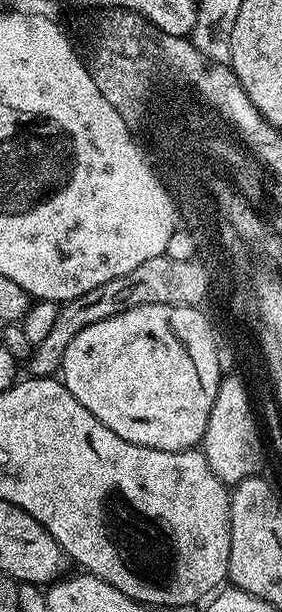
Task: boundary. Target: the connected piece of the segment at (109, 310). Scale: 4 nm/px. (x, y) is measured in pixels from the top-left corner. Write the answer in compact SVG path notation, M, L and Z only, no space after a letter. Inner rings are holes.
M159 256L158 258L150 258L146 262L141 262L135 270L130 270L130 274L122 274L118 278L110 278L110 282L102 282L102 286L94 286L94 290L86 290L86 294L78 294L78 298L70 298L63 301L58 307L58 318L54 318L54 326L46 334L46 338L42 338L42 342L38 342L31 349L30 355L26 361L28 367L27 375L32 378L52 378L57 375L64 367L64 355L66 354L66 346L70 346L70 342L74 342L74 338L78 334L82 334L82 330L86 330L86 326L94 326L94 322L106 322L106 318L114 318L114 314L122 314L126 310L134 310L134 306L154 306L155 304L165 304L166 306L186 306L187 308L195 308L203 305L203 300L210 295L210 272L207 267L204 268L199 264L199 259L193 258L188 261L175 261L166 256Z

